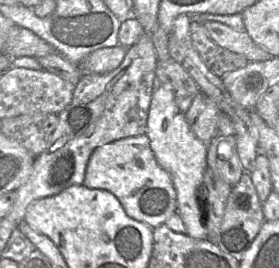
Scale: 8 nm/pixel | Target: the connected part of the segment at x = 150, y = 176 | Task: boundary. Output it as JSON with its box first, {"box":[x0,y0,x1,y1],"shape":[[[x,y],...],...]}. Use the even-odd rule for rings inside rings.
{"box":[83,134,177,228],"shape":[[[145,134],[97,147],[89,159],[83,185],[111,192],[130,218],[151,228],[164,224],[177,210],[177,196],[171,176],[157,163]]]}

